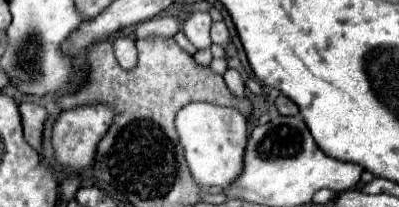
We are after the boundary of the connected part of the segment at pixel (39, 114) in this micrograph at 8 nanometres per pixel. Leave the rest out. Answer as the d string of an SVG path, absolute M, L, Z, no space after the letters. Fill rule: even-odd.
M21 104L21 118L23 118L23 130L25 130L25 140L41 152L41 142L43 142L43 124L47 120L47 110L37 104Z

